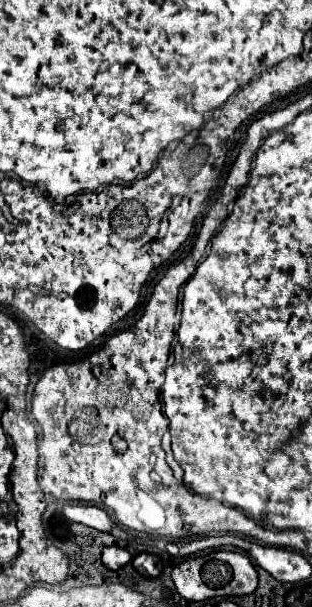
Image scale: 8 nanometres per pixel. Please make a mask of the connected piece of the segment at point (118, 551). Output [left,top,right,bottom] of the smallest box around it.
[102,545,130,571]

